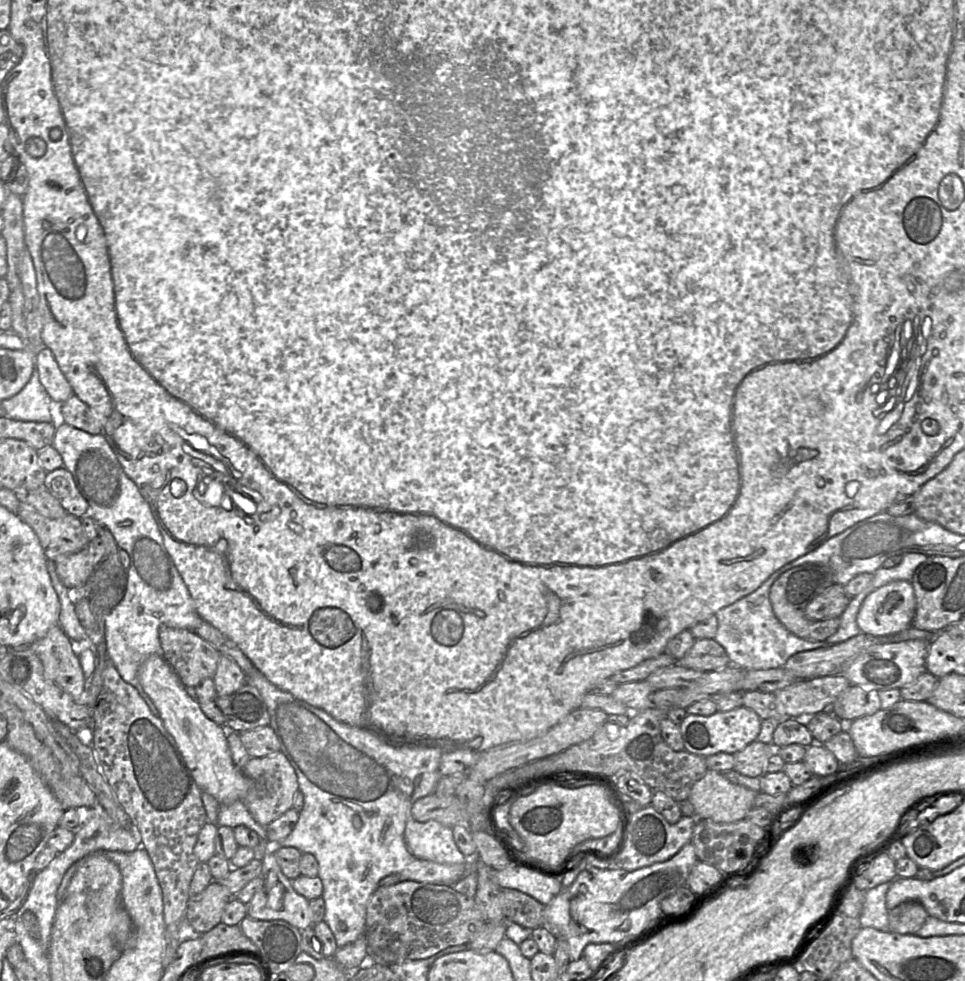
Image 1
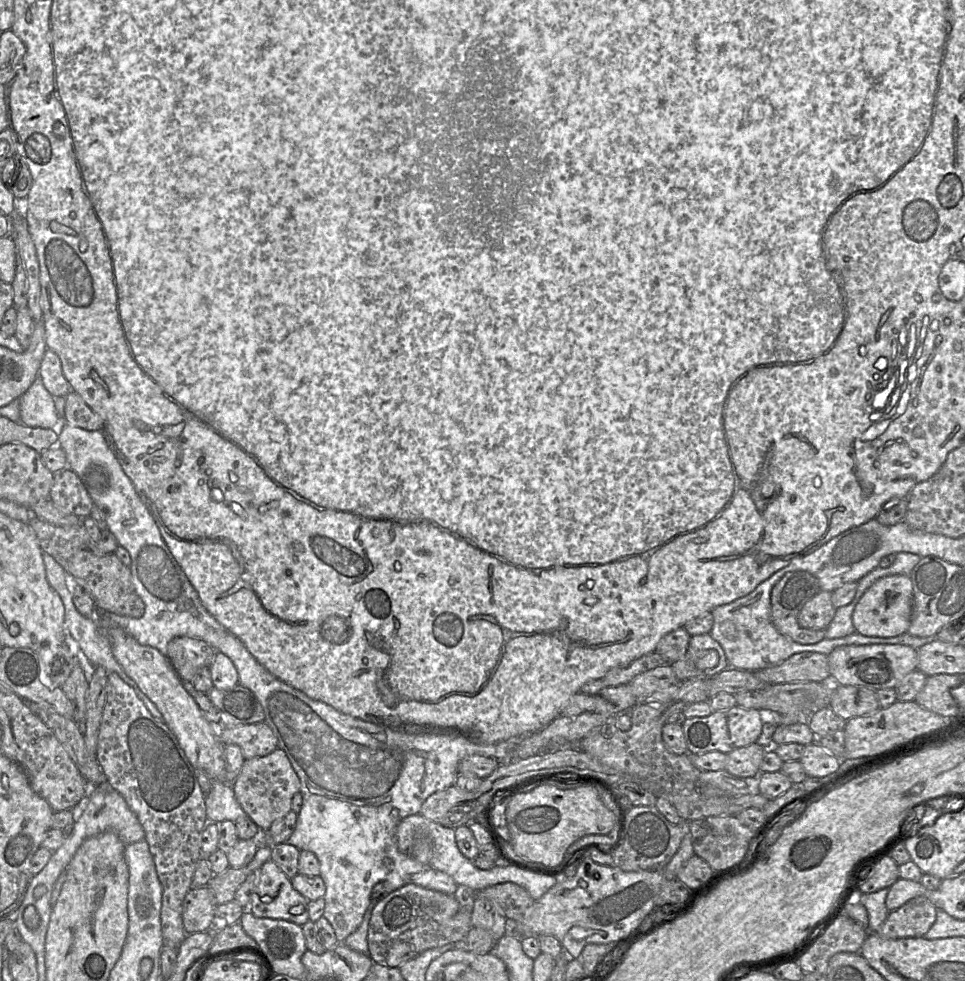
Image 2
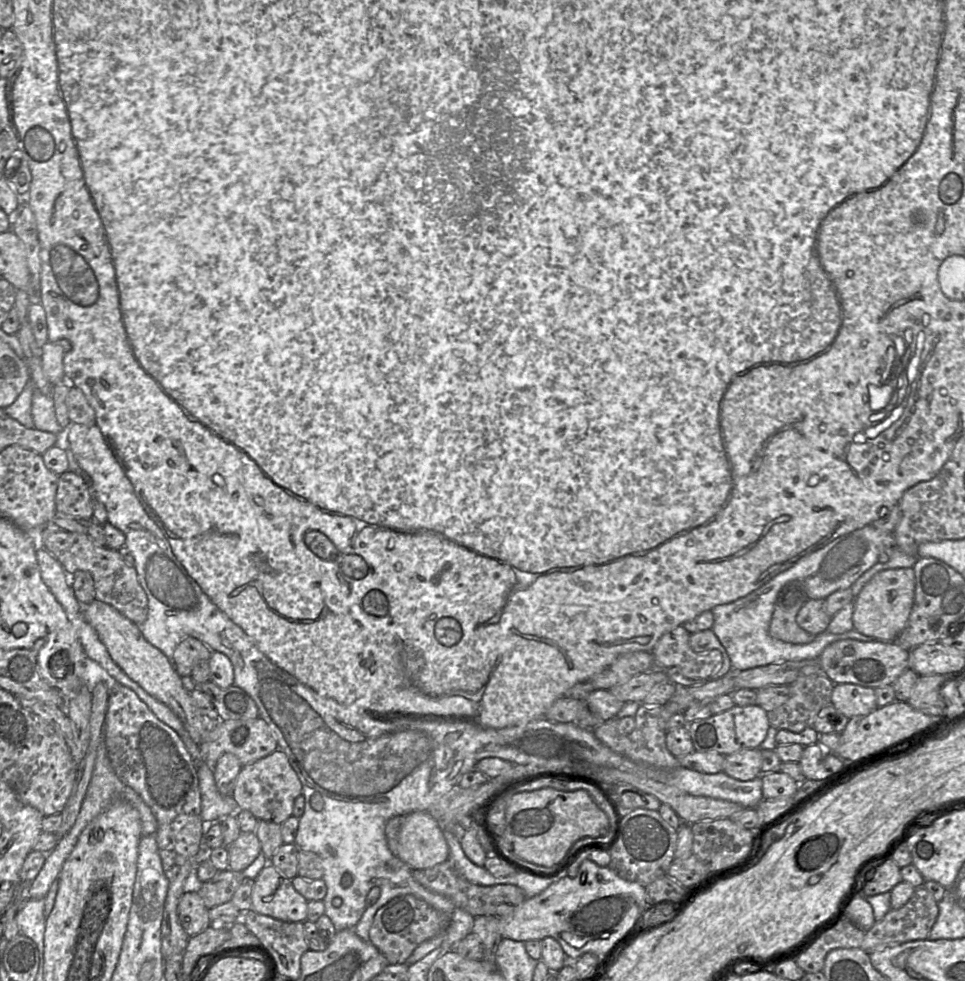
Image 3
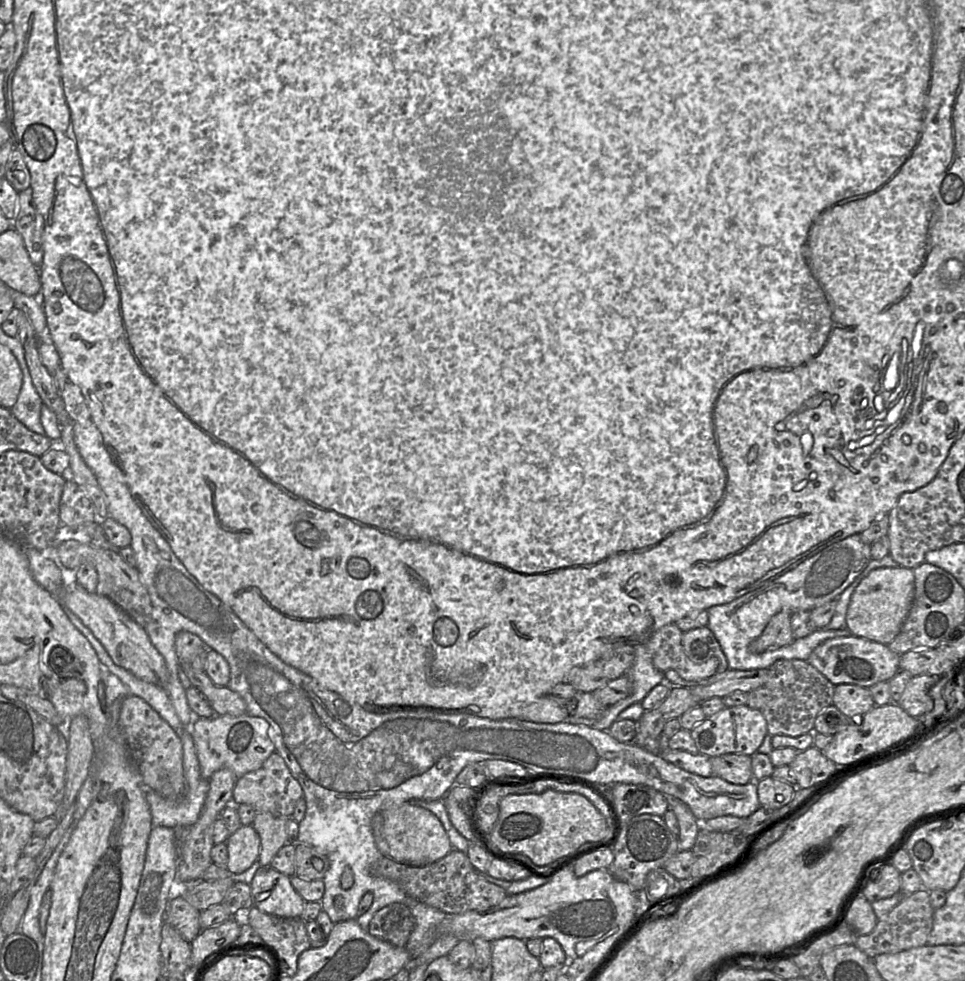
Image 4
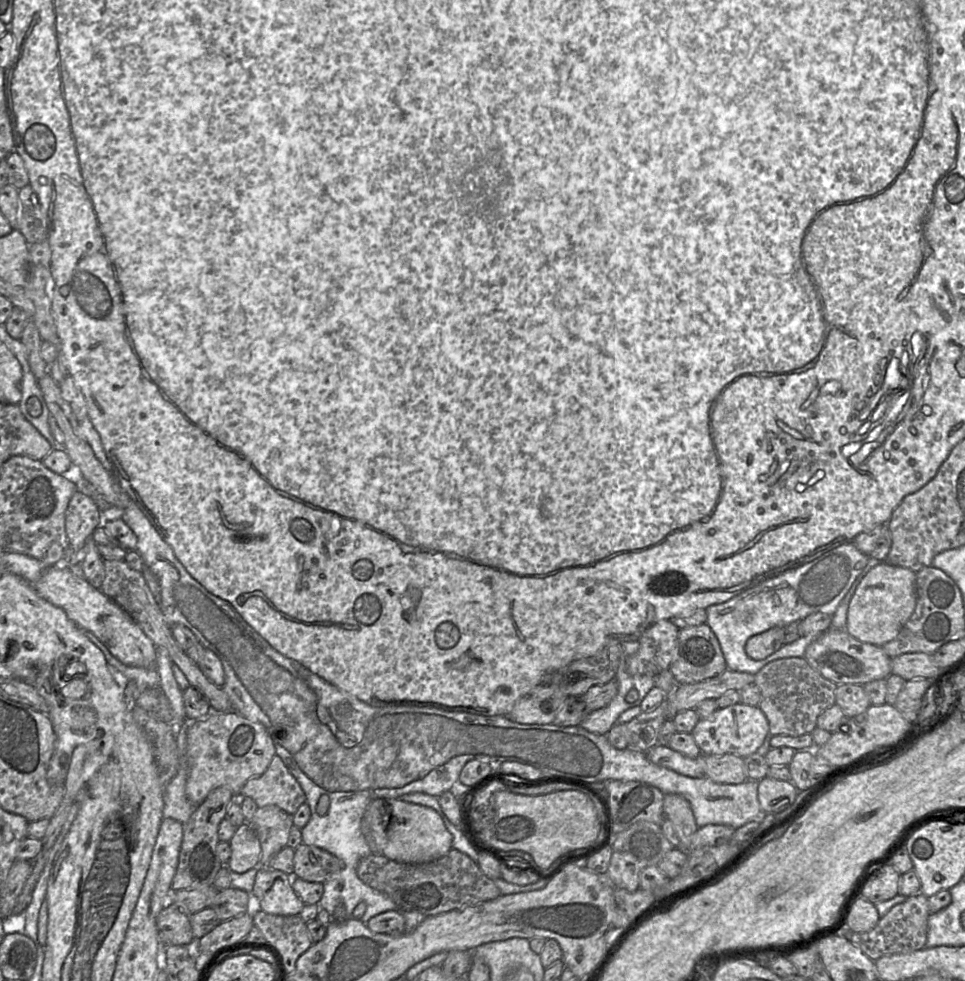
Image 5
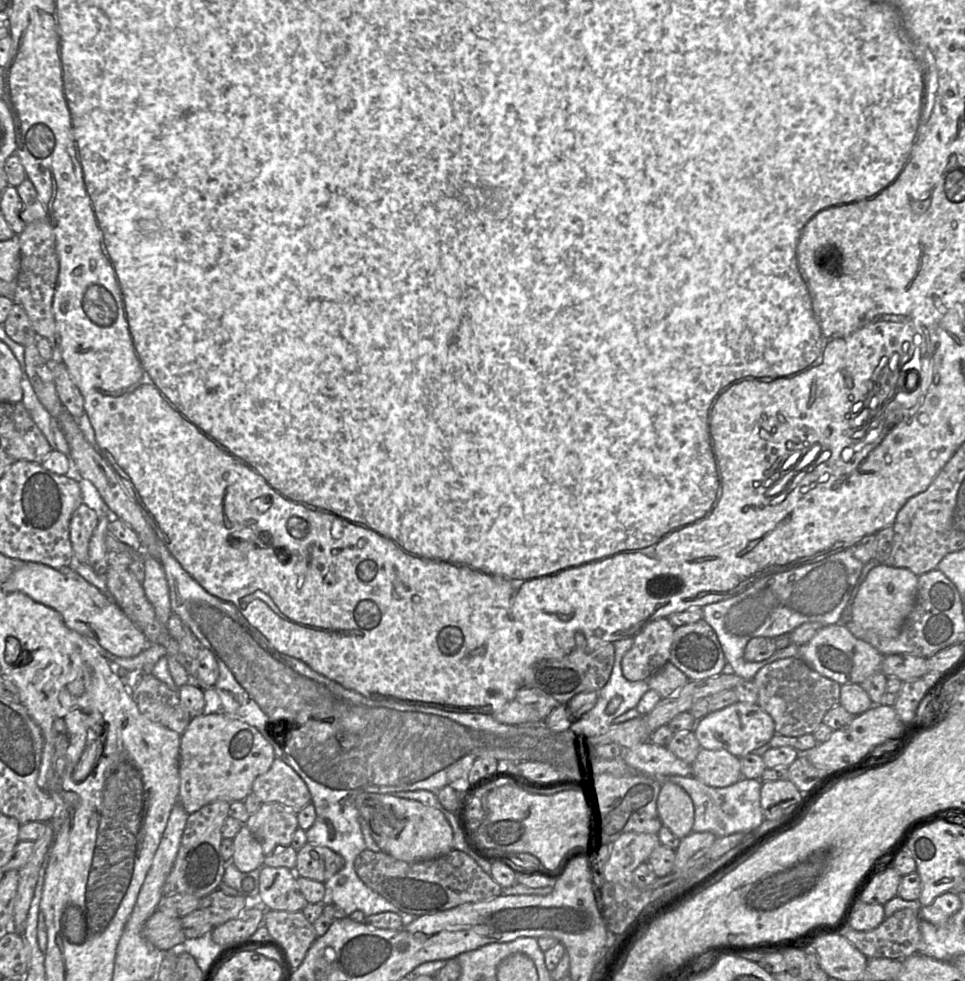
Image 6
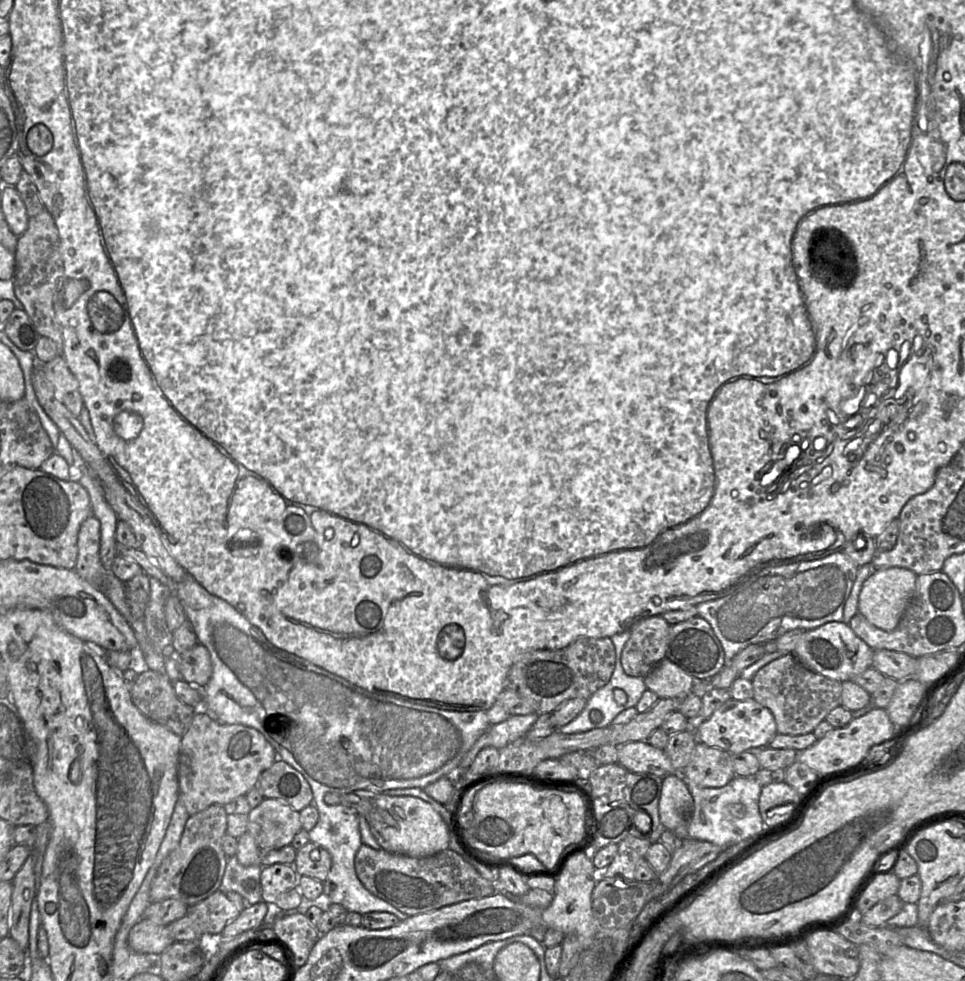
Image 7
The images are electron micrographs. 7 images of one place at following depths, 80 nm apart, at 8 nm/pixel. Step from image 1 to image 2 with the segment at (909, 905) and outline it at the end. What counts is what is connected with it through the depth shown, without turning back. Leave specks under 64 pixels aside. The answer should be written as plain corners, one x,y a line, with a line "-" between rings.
918,896
890,911
880,929
873,933
886,939
924,938
936,916
936,906
925,896

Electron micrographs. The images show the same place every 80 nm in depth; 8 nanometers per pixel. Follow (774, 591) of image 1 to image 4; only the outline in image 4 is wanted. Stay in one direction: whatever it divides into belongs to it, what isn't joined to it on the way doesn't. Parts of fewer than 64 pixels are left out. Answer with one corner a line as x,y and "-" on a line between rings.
787,611
775,614
766,625
762,634
751,642
749,646
750,651
760,654
794,642
795,638
791,628
792,614

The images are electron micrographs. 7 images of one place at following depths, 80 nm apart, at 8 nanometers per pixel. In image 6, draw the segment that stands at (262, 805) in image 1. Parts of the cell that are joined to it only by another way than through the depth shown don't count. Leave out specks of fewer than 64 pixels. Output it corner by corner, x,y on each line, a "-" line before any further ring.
279,757
274,759
266,773
254,780
252,793
262,804
277,802
295,814
311,803
311,795
303,779

